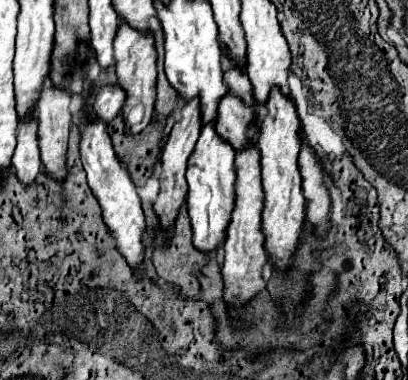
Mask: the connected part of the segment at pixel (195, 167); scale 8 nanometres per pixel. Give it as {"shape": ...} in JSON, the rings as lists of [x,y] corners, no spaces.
{"shape":[[[205,125],[201,129],[199,141],[195,145],[193,155],[189,157],[189,169],[187,169],[187,211],[191,217],[193,227],[193,245],[201,253],[217,251],[225,243],[225,233],[229,227],[229,215],[235,205],[235,171],[233,171],[233,155],[235,149],[229,147],[213,129],[213,125]]]}

